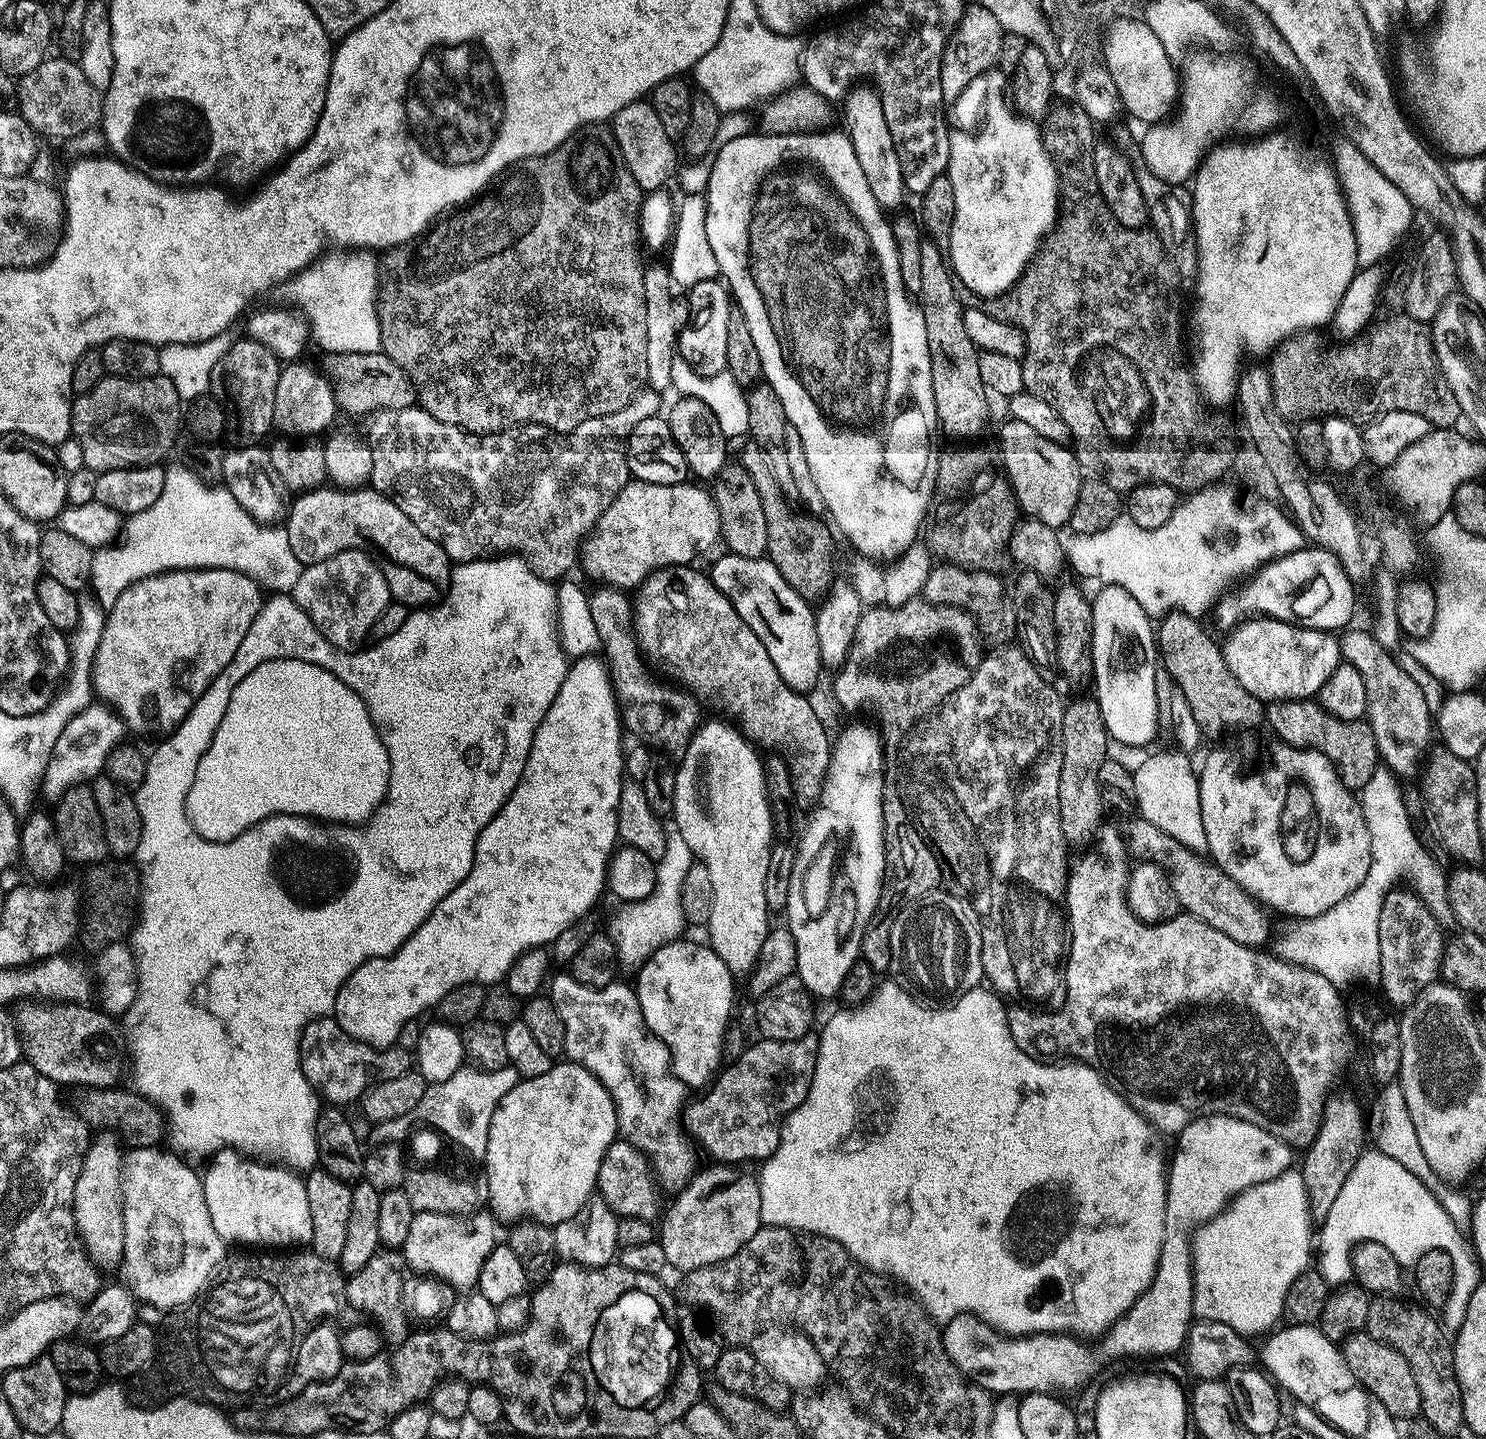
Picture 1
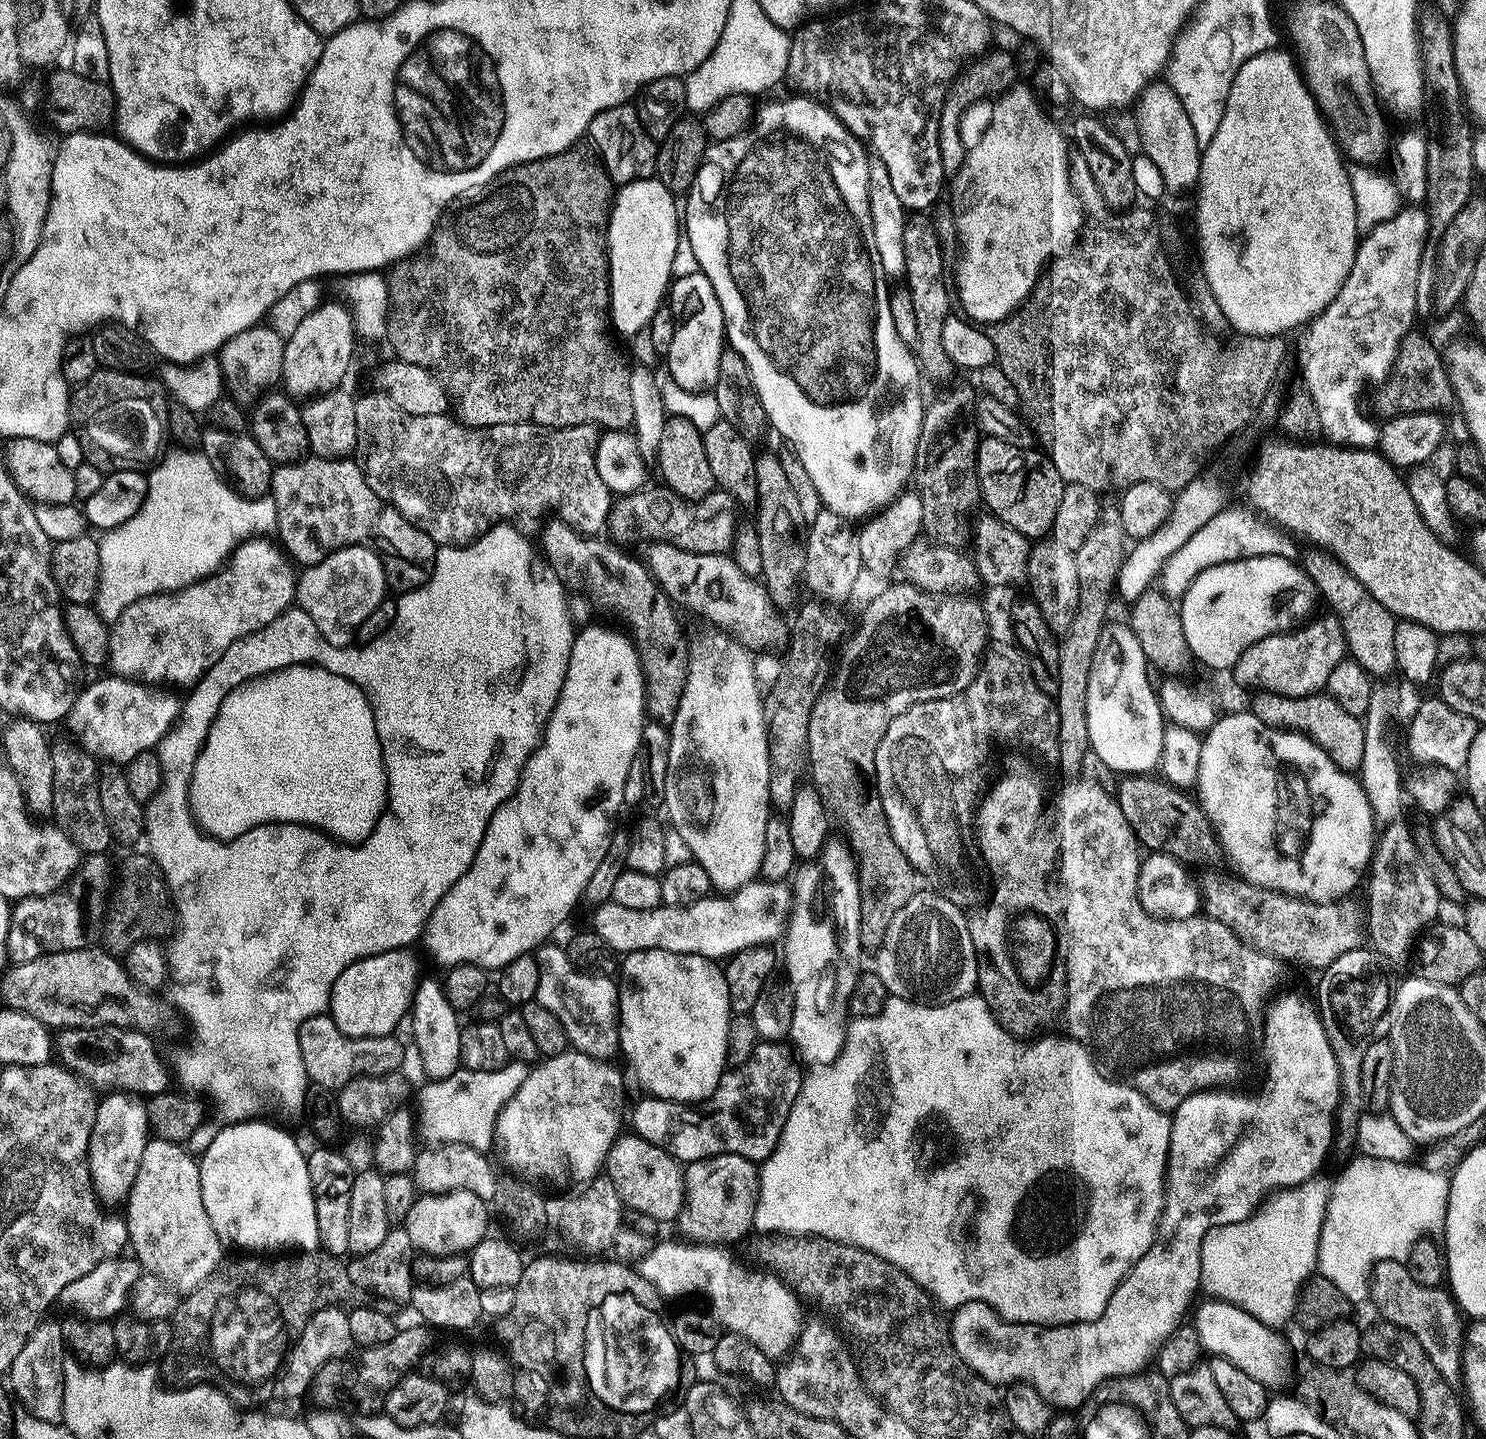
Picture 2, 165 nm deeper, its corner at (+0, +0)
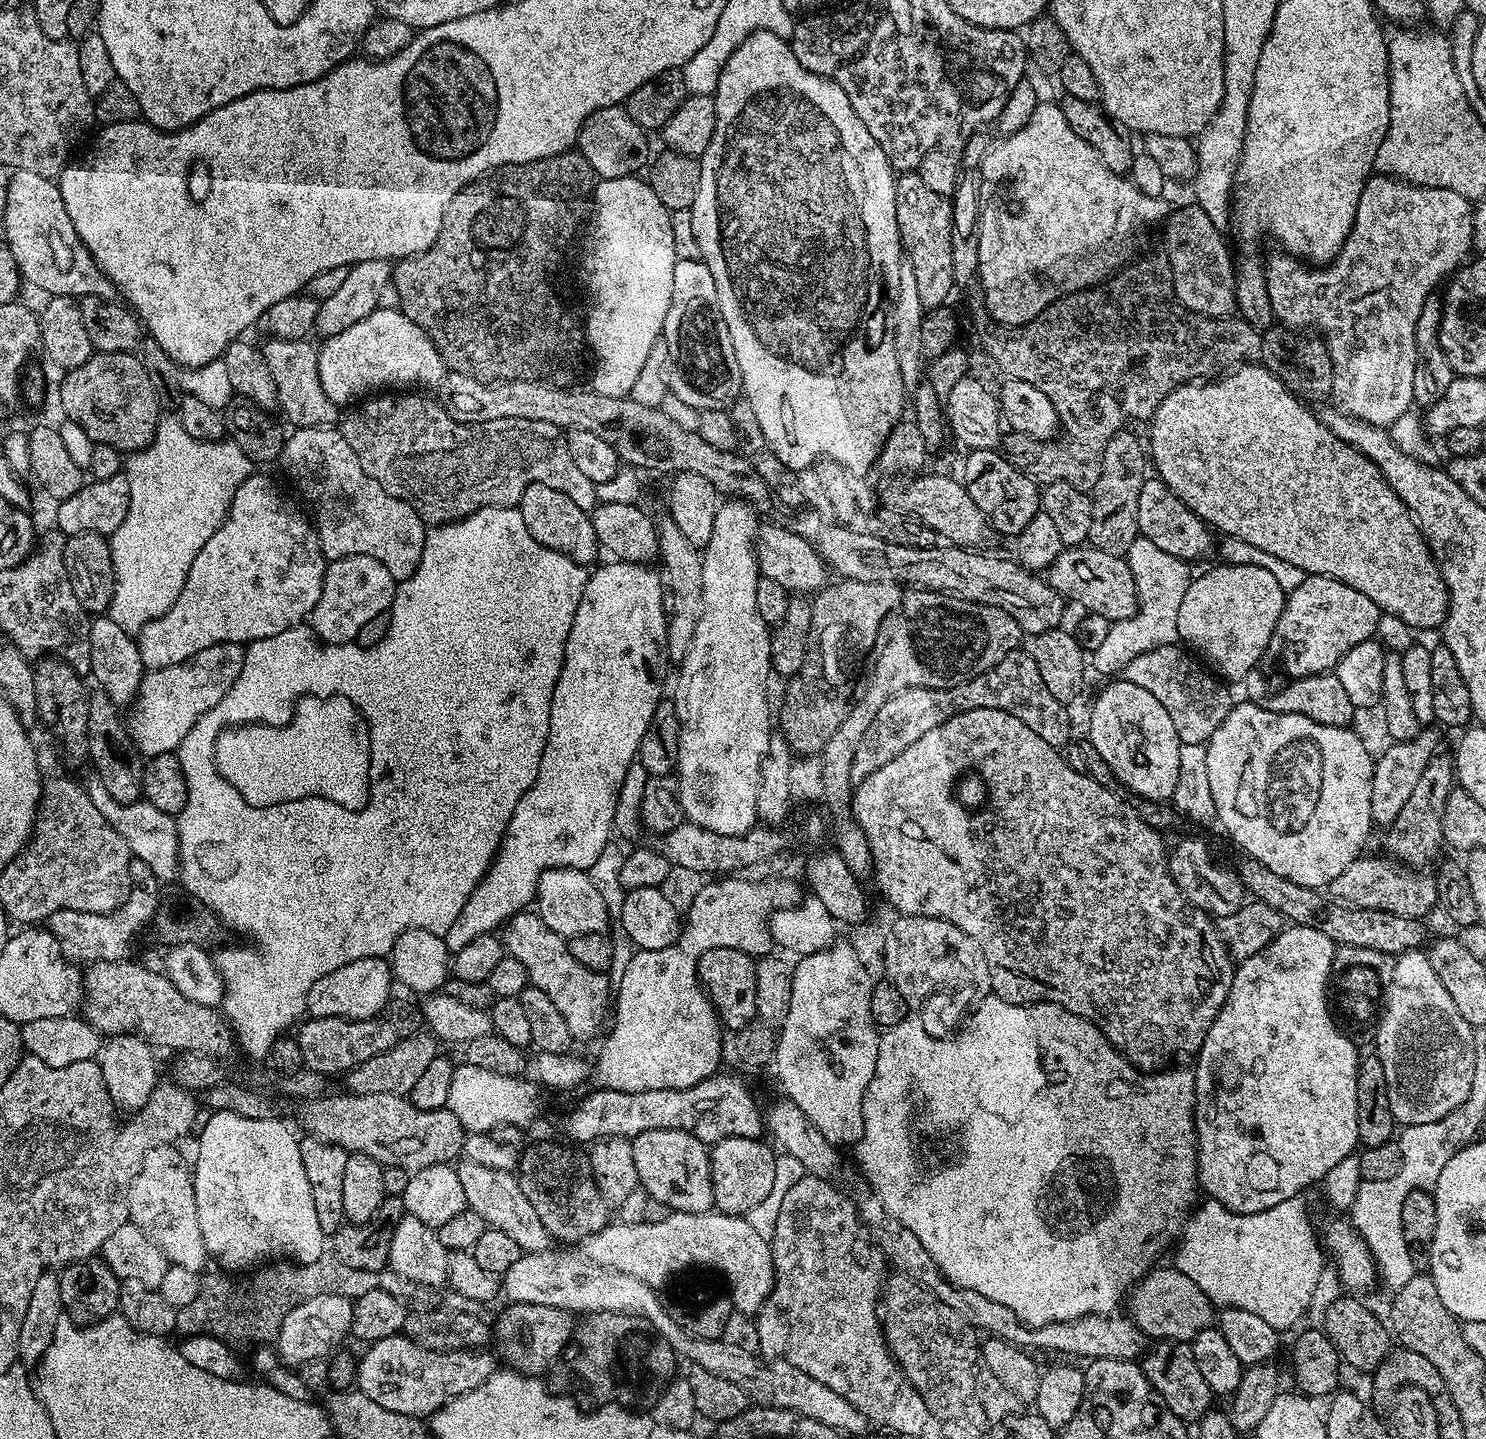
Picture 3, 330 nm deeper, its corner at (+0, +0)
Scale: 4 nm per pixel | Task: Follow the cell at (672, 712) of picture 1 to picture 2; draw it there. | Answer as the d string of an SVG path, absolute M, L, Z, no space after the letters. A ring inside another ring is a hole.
M600 538L598 543L592 544L592 548L584 548L576 560L580 560L580 564L584 564L587 569L589 594L598 603L621 612L628 623L627 631L640 654L640 664L644 667L647 715L656 722L670 722L678 710L686 682L690 640L684 637L684 628L676 617L678 612L674 603L656 583L644 561L619 552L615 548L617 545L612 544Z

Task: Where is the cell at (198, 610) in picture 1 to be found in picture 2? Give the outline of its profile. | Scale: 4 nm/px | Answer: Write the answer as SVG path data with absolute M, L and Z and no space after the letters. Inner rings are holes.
M249 538L212 575L175 594L147 596L130 605L108 634L111 671L149 686L195 685L234 642L262 630L293 607L297 579L297 569L279 543Z

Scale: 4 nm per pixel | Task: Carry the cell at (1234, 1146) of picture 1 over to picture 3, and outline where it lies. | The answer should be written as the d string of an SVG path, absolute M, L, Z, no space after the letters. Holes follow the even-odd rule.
M1310 926L1285 927L1258 954L1239 961L1235 969L1232 991L1228 1003L1216 1018L1208 1032L1200 1052L1194 1056L1194 1071L1196 1073L1196 1114L1194 1127L1196 1130L1196 1171L1201 1189L1208 1191L1211 1199L1217 1200L1231 1212L1258 1214L1262 1210L1270 1210L1284 1200L1297 1199L1311 1184L1319 1185L1342 1158L1353 1155L1357 1151L1358 1138L1358 1074L1360 1073L1361 1053L1356 1053L1356 1044L1348 1036L1340 1033L1338 1025L1332 1021L1333 1009L1330 1007L1330 977L1332 963L1338 945L1322 930Z

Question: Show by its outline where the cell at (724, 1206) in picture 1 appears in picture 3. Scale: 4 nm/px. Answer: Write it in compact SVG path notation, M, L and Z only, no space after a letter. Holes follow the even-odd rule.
M726 1138L719 1140L718 1143L711 1145L710 1159L712 1162L712 1203L715 1211L724 1212L727 1216L743 1216L747 1217L750 1210L754 1210L754 1206L758 1206L758 1202L762 1202L766 1198L766 1194L770 1194L770 1190L774 1186L774 1166L776 1165L777 1153L771 1152L760 1138Z

